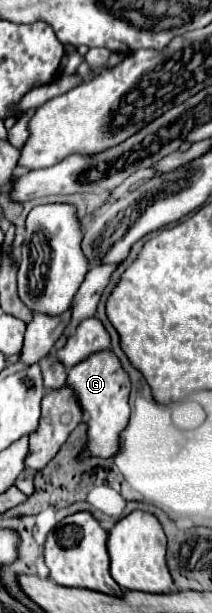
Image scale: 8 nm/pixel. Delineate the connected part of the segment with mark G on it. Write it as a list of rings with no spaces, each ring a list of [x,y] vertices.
[[[100,351],[88,357],[86,361],[78,363],[68,371],[66,379],[68,387],[72,389],[82,413],[84,423],[88,425],[88,441],[86,449],[78,455],[78,459],[88,457],[100,457],[110,459],[120,451],[120,435],[128,425],[130,417],[130,405],[128,405],[128,393],[130,393],[130,379],[126,371],[122,369],[120,361],[110,351]]]

